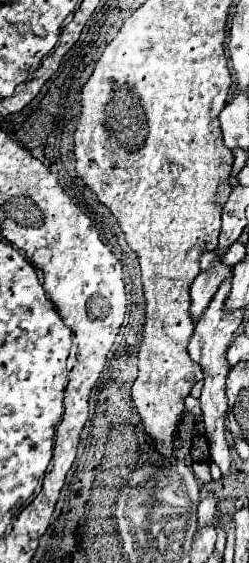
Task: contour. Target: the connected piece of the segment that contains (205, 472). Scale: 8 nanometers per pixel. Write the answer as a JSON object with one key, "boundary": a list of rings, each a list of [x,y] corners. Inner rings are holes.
{"boundary":[[[194,462],[192,464],[192,469],[196,477],[202,481],[202,483],[208,483],[212,480],[210,469],[207,463],[205,462]]]}

